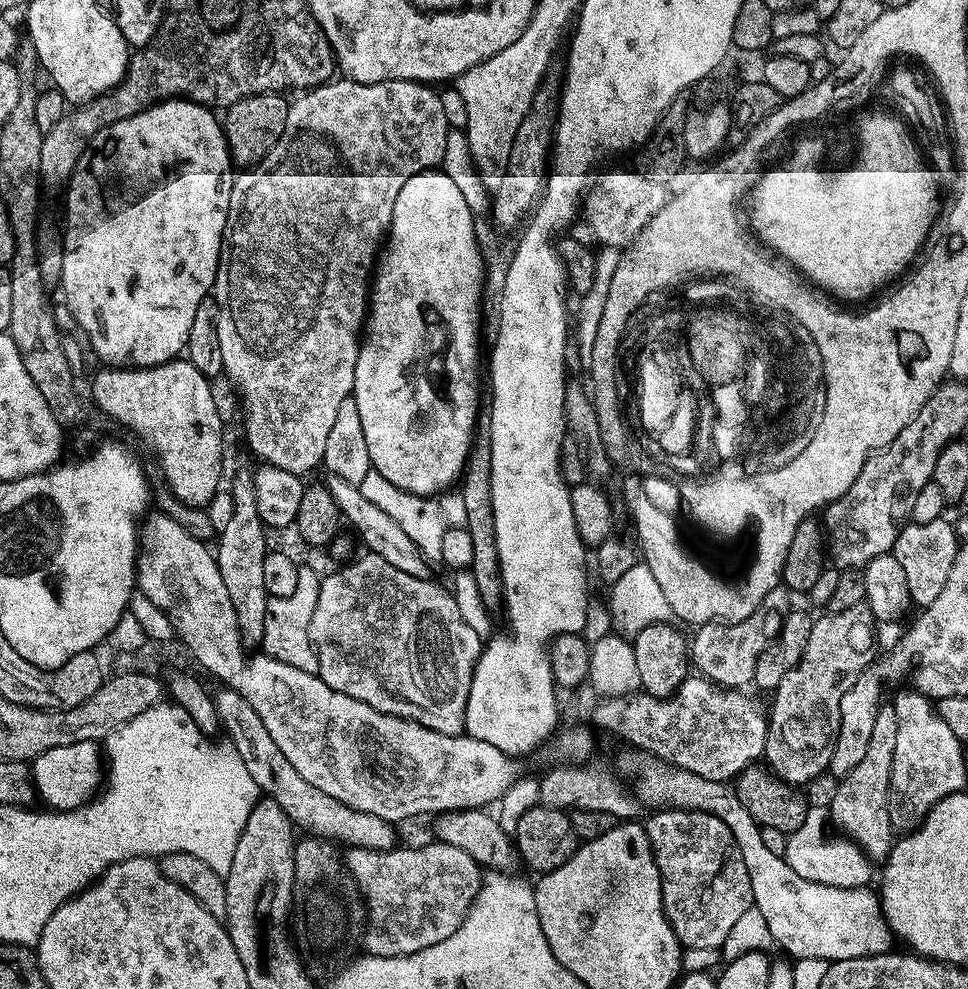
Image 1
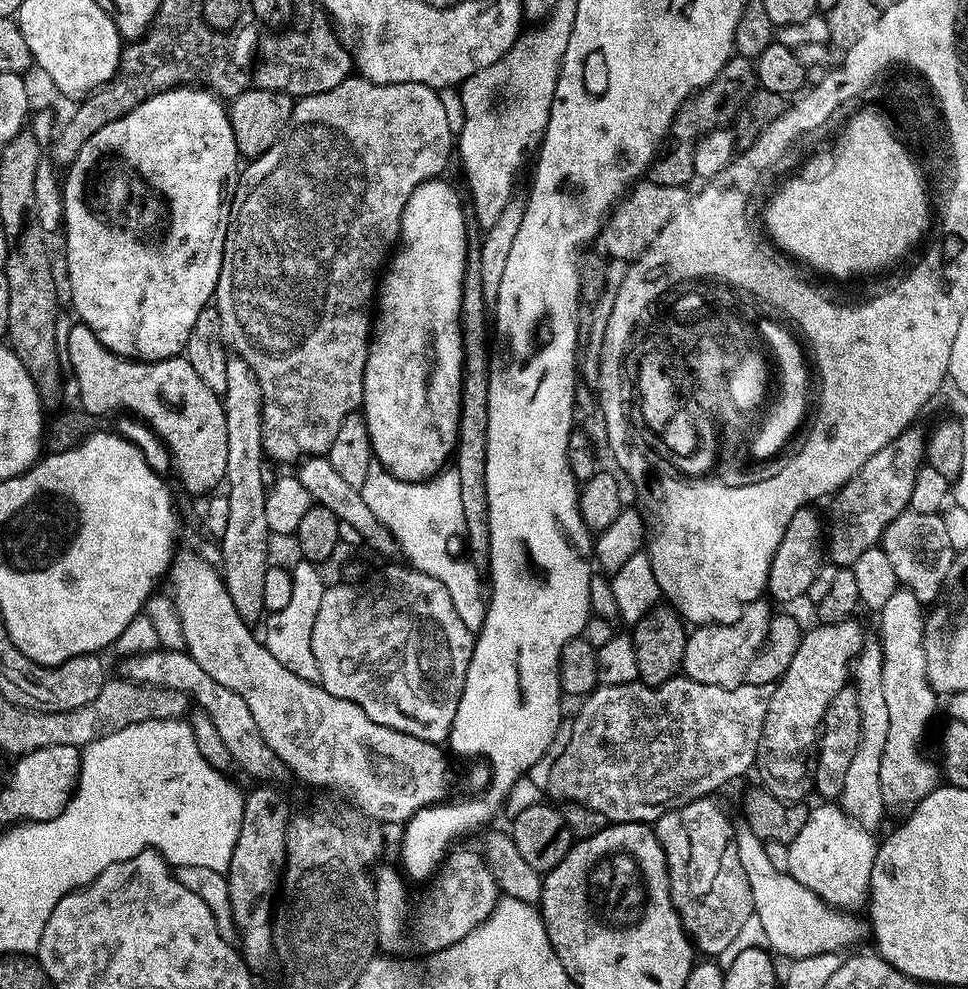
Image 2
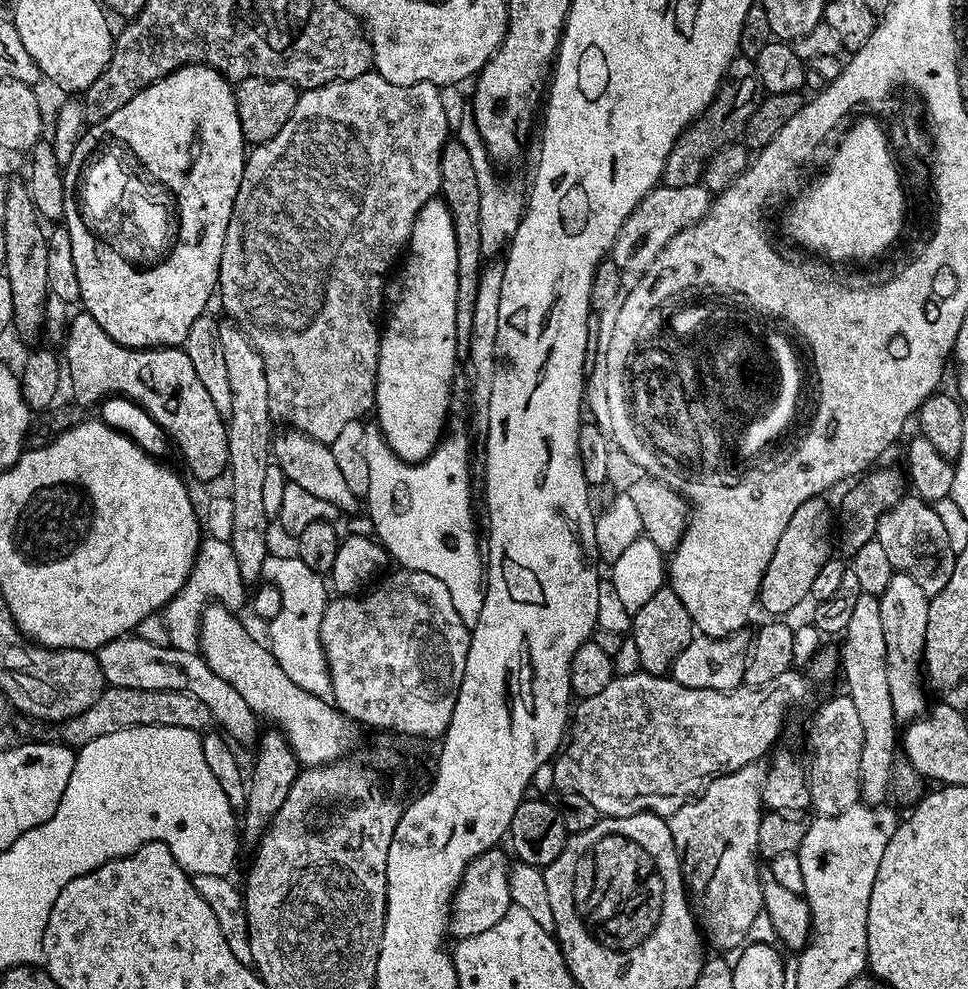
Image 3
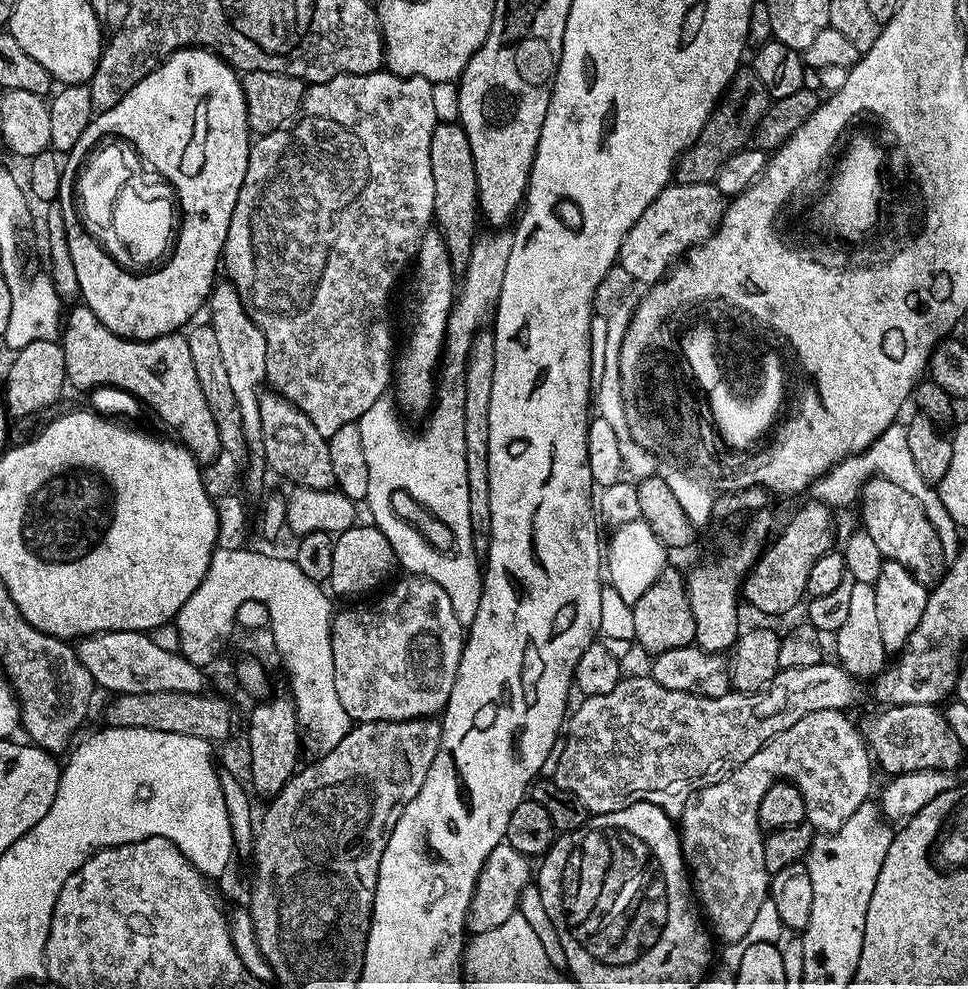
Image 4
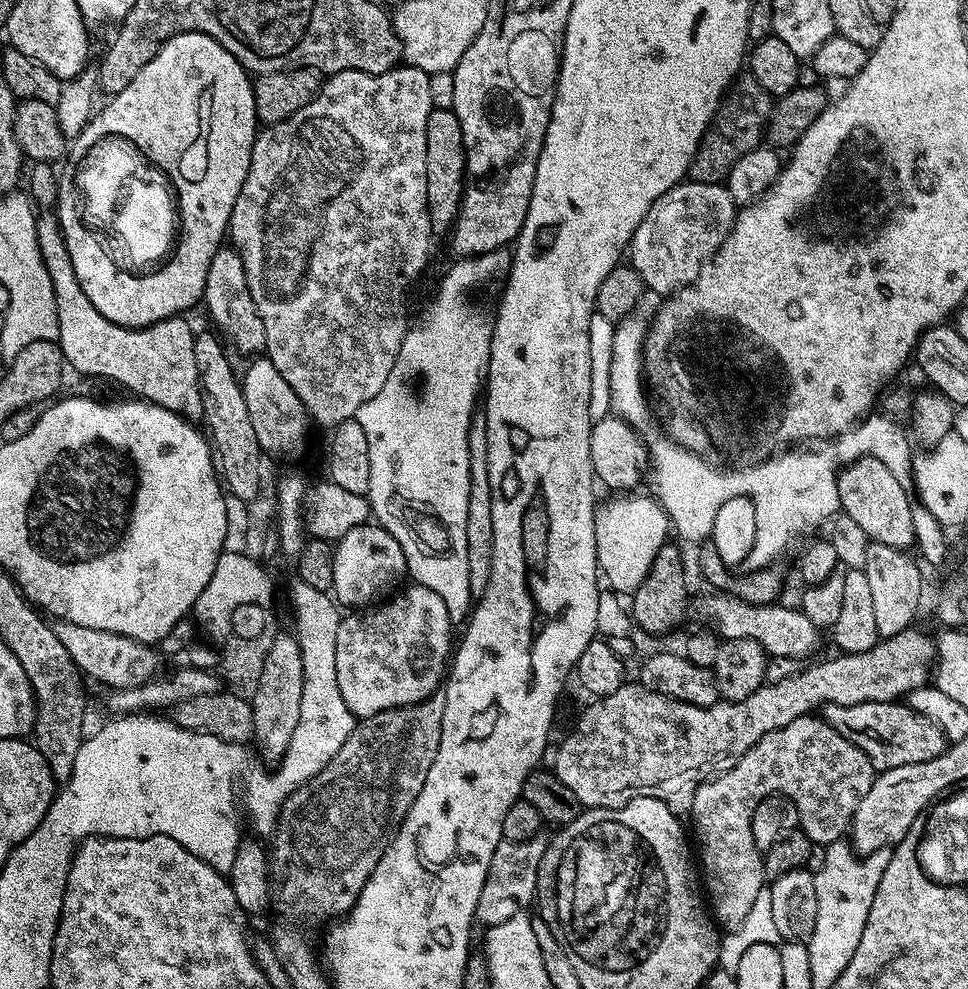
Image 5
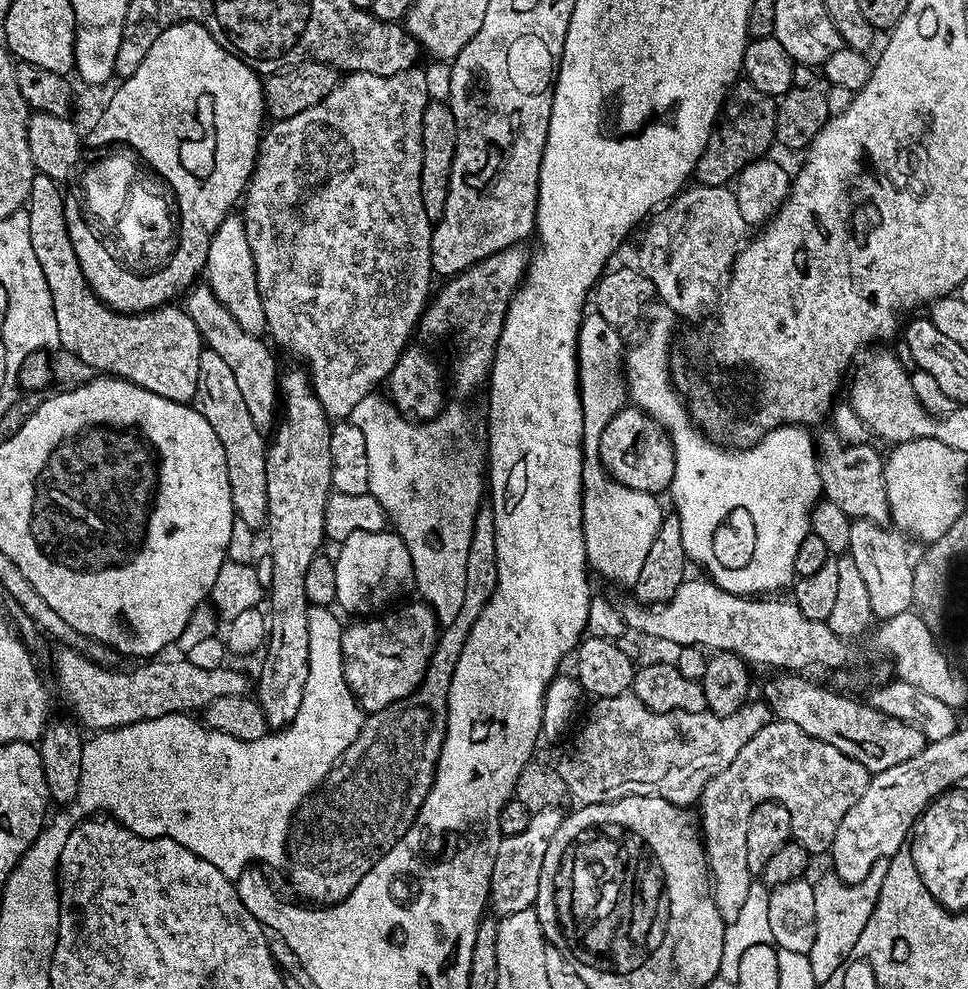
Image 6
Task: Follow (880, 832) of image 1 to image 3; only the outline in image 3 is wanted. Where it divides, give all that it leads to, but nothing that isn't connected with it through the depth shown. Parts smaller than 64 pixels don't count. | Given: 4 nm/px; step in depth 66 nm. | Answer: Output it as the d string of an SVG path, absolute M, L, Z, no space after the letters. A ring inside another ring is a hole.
M861 592L851 611L850 622L847 623L842 633L844 645L839 645L838 660L842 665L842 676L844 672L844 684L846 695L854 702L854 710L858 710L858 718L862 722L862 764L860 766L860 795L863 803L880 806L885 803L884 795L890 792L890 781L892 778L892 765L894 757L892 754L898 750L898 721L894 714L894 706L890 706L890 686L888 685L888 671L886 670L886 634L882 634L882 606L879 596Z

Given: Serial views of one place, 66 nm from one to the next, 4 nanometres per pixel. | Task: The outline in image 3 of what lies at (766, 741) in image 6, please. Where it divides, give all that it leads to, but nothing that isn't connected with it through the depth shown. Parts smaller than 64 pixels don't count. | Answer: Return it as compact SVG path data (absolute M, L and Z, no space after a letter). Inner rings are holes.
M846 694L828 700L816 712L812 729L808 732L808 752L812 761L807 761L806 775L810 790L811 811L816 816L837 816L861 799L860 766L862 764L862 722L854 702ZM763 763L747 764L737 772L727 772L712 780L704 791L689 799L675 814L667 817L670 838L674 838L684 876L684 891L692 906L692 914L709 949L720 954L732 954L748 940L748 931L762 913L764 899L760 896L762 876L752 869L752 852L758 849L758 826L762 815L760 795L764 785Z

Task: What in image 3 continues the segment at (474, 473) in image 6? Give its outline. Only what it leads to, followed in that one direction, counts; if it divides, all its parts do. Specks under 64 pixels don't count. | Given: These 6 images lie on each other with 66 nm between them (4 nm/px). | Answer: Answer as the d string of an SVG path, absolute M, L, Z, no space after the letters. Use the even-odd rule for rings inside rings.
M464 114L461 118L458 140L470 152L471 161L477 170L482 202L482 211L478 217L478 227L482 229L482 254L486 258L492 258L505 251L506 245L518 230L526 207L526 184L525 181L523 184L520 180L503 180L502 177L496 176L495 170L492 169L494 161L488 155L471 115ZM379 430L366 431L366 462L370 466L370 490L366 503L372 524L376 527L375 539L383 545L387 555L393 561L396 559L401 569L409 568L438 578L450 593L458 618L462 618L466 627L471 629L478 622L478 614L482 614L486 560L472 533L472 488L468 485L469 433L451 432L441 439L425 460L409 462L399 460Z

